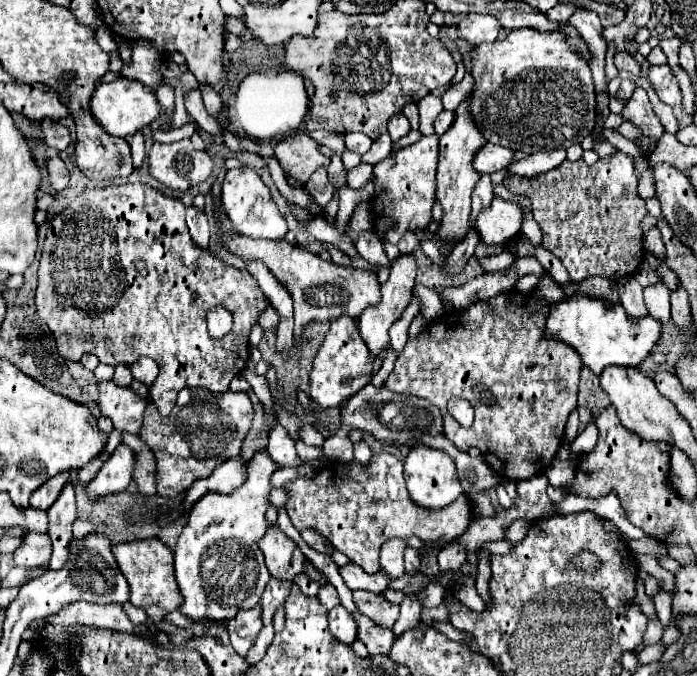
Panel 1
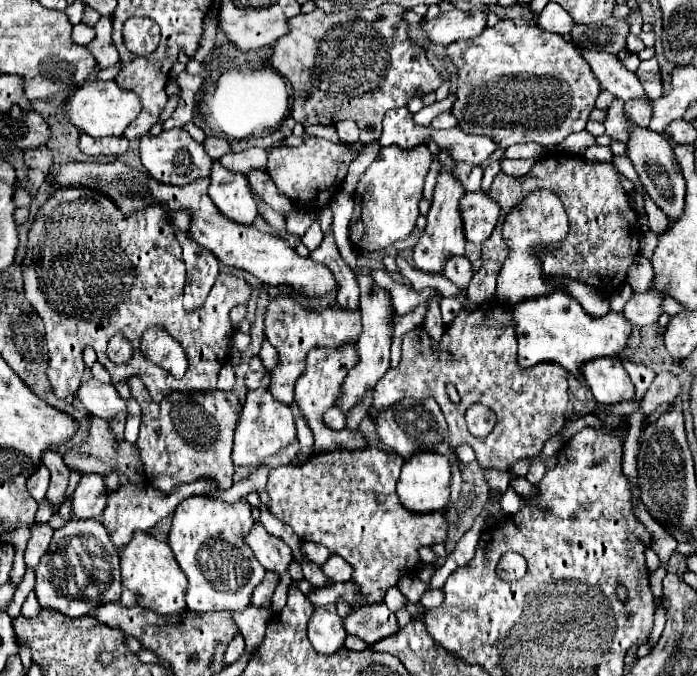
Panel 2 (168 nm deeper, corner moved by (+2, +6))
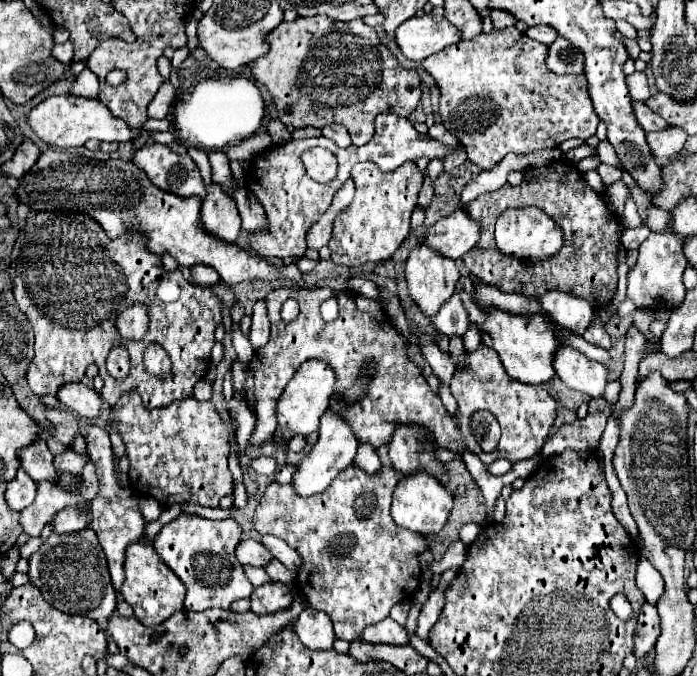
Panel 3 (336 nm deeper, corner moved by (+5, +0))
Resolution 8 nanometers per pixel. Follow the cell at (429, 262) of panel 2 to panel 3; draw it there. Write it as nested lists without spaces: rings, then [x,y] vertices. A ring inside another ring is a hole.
[[[416,247],[406,261],[406,281],[410,297],[426,317],[438,313],[438,309],[452,297],[454,285],[460,279],[456,261],[442,259],[430,247]]]

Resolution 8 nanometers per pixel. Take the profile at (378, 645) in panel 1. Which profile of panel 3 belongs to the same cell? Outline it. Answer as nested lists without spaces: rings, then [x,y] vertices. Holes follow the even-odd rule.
[[[388,617],[382,623],[376,623],[374,627],[366,627],[366,631],[362,631],[362,641],[366,641],[366,643],[388,643],[388,645],[406,645],[408,635],[406,635],[404,627],[400,627],[396,621],[392,621]]]

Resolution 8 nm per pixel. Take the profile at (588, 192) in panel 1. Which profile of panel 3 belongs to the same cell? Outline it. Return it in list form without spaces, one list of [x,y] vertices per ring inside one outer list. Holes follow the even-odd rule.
[[[566,159],[554,161],[550,165],[528,169],[524,173],[524,181],[518,187],[504,185],[498,191],[484,193],[474,199],[466,211],[474,215],[482,223],[482,237],[480,241],[462,257],[466,267],[486,285],[494,285],[500,291],[516,291],[522,289],[526,295],[542,295],[550,289],[558,291],[574,291],[576,297],[586,299],[594,311],[604,309],[618,285],[618,249],[620,249],[620,235],[622,223],[614,213],[610,213],[606,199],[602,193],[594,191],[582,177],[582,173],[568,165]],[[538,205],[550,217],[556,217],[560,227],[564,227],[566,241],[564,247],[550,259],[542,261],[542,267],[526,269],[516,259],[502,257],[496,243],[494,243],[494,221],[496,217],[508,207],[528,207]]]

